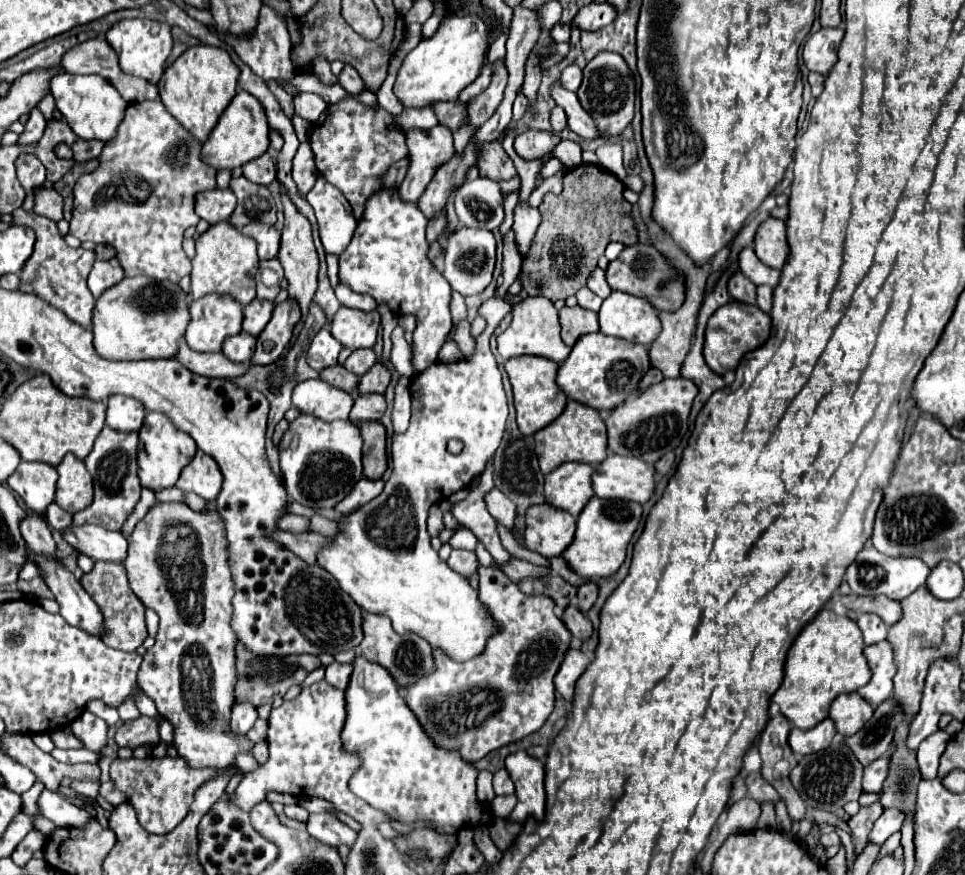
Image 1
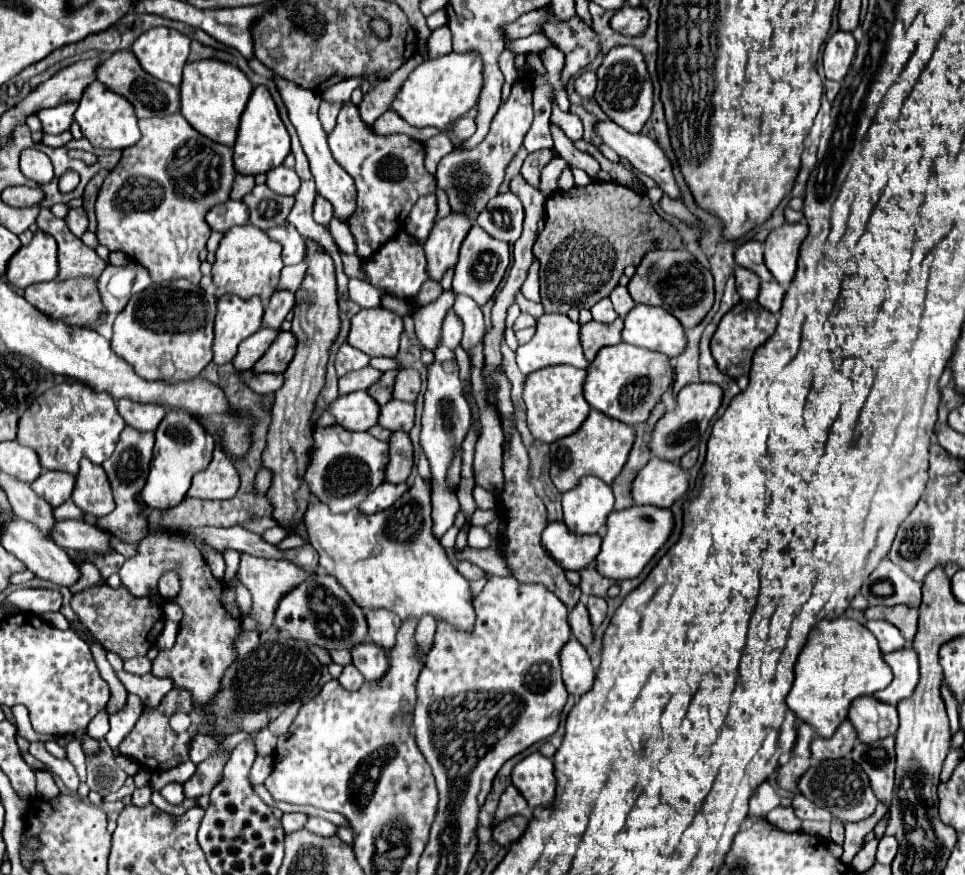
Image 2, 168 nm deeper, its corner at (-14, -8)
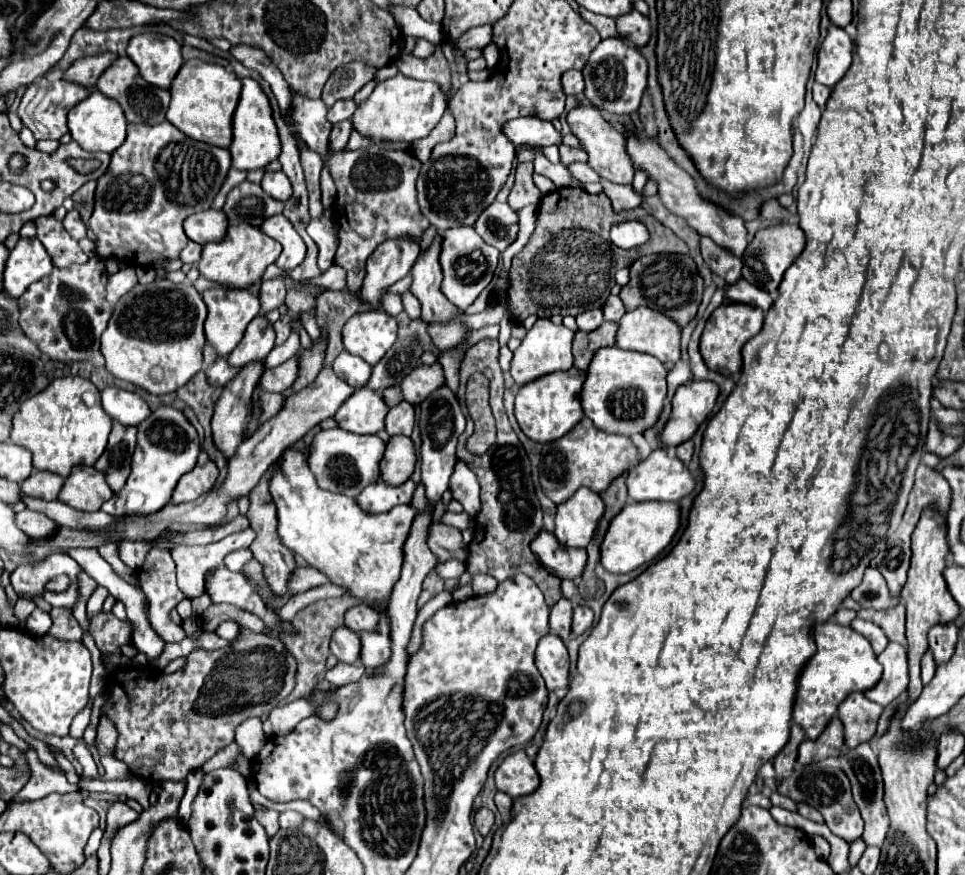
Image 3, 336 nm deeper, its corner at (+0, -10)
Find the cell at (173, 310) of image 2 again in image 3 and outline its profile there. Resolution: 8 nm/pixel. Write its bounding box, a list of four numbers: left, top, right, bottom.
[102,279,206,395]

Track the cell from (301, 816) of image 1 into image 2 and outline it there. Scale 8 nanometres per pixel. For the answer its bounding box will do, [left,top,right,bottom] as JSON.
[282,813,308,833]

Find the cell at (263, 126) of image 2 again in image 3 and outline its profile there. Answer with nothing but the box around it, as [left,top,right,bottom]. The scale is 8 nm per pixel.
[230,79,280,171]

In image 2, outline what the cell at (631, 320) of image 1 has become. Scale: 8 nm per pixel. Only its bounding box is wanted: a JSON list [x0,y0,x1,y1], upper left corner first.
[622,305,686,357]

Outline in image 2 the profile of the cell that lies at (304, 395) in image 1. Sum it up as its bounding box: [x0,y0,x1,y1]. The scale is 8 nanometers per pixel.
[326,391,380,431]

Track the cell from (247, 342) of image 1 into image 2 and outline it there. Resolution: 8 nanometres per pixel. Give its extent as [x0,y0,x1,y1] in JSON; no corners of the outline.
[232,327,278,371]

